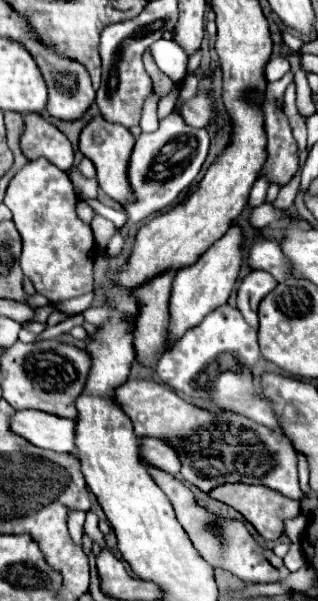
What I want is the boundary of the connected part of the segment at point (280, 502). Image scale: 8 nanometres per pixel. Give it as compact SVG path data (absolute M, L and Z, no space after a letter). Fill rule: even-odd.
M222 484L212 488L210 492L212 498L236 508L256 530L262 538L266 540L278 540L284 534L284 520L300 516L300 502L290 500L282 496L280 492L272 492L270 488L264 486L254 486L254 484Z

